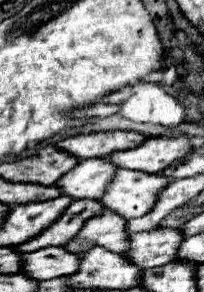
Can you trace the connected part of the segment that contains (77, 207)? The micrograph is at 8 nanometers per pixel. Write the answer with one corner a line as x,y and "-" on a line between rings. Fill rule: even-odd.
76,200
70,204
70,208
50,226
46,228
42,234
38,234
36,238
24,242
20,246
20,252
34,252
46,246
66,246
84,226
84,222
88,222
92,216
102,214
104,206
100,206
98,200

